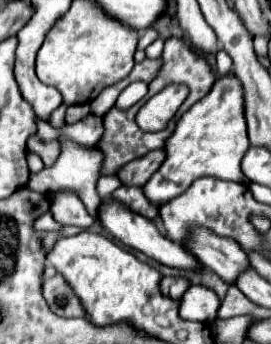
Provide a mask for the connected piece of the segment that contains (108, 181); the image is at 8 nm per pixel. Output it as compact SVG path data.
M117 173L105 175L105 177L101 177L99 183L97 183L97 193L99 193L101 197L107 197L107 195L111 195L115 189L119 189L119 187L121 187L121 179L117 177Z

